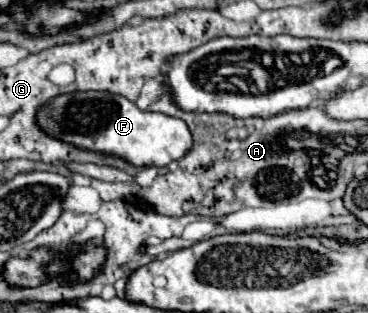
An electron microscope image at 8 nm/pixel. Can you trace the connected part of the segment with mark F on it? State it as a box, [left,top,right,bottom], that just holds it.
[36,92,192,166]

